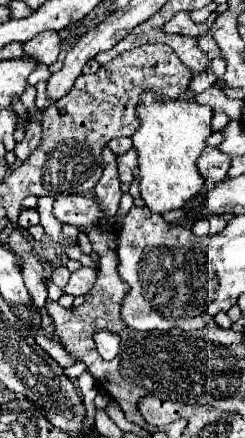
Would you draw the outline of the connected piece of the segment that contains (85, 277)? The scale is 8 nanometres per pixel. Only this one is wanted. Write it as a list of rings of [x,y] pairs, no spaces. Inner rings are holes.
[[[82,266],[80,270],[72,272],[70,282],[68,282],[68,286],[64,288],[64,292],[72,296],[86,294],[86,292],[94,286],[94,280],[96,280],[96,268],[86,268],[86,266]]]

